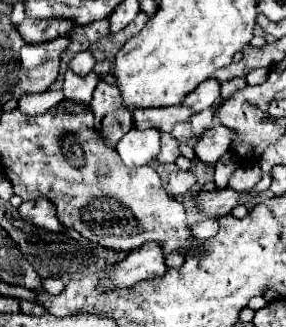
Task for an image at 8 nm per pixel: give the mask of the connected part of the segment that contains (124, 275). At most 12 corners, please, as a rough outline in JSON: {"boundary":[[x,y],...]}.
{"boundary":[[142,245],[106,269],[100,289],[130,287],[166,271],[160,245]]}

